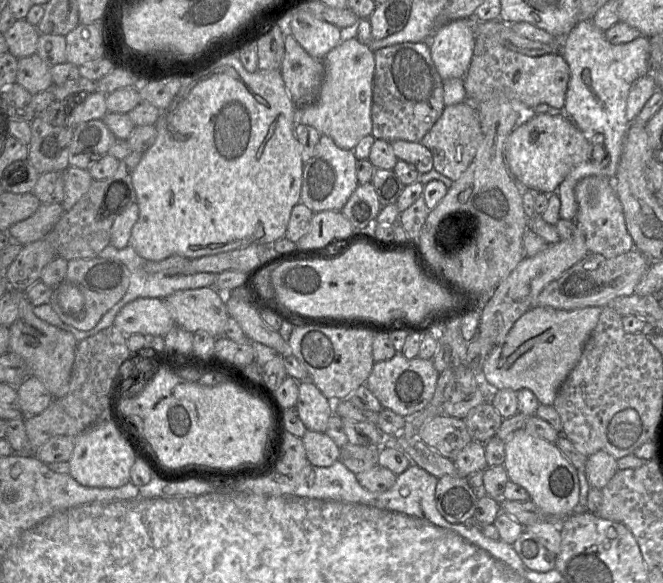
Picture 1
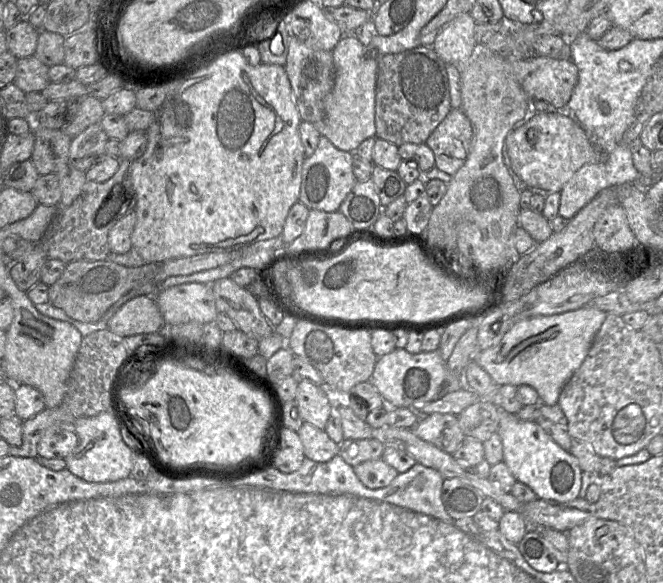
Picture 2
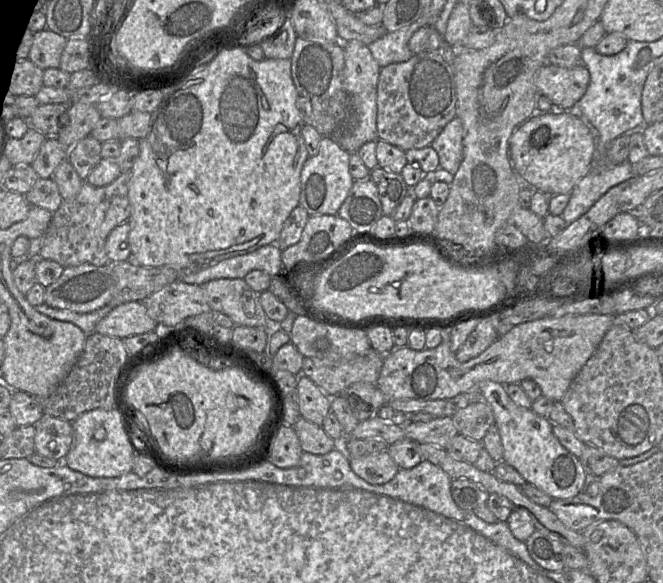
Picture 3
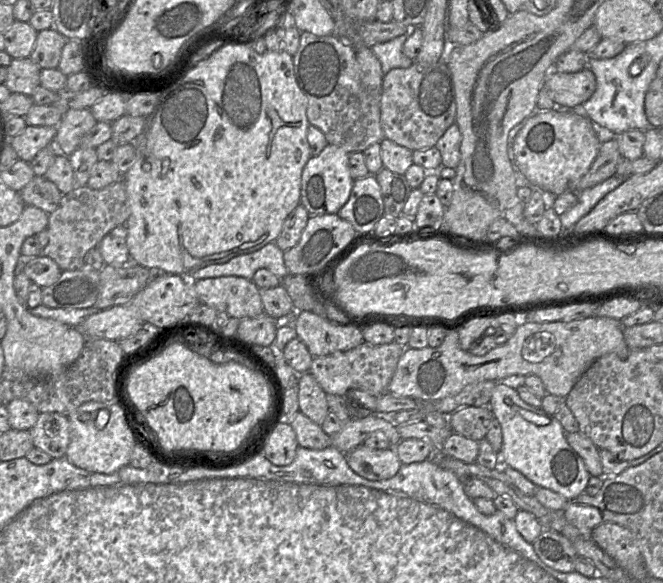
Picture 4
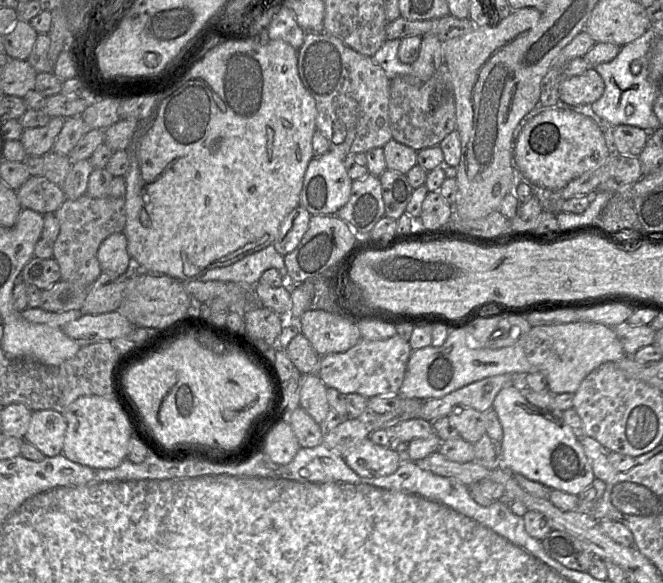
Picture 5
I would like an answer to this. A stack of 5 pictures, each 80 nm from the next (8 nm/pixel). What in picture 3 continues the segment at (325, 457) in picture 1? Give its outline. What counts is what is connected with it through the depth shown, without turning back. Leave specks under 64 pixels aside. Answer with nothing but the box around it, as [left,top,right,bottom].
[293,416,337,455]

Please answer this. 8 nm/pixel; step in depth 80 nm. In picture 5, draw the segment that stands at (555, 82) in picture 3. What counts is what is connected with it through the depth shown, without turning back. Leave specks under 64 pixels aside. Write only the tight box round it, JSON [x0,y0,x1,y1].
[559,67,604,106]

